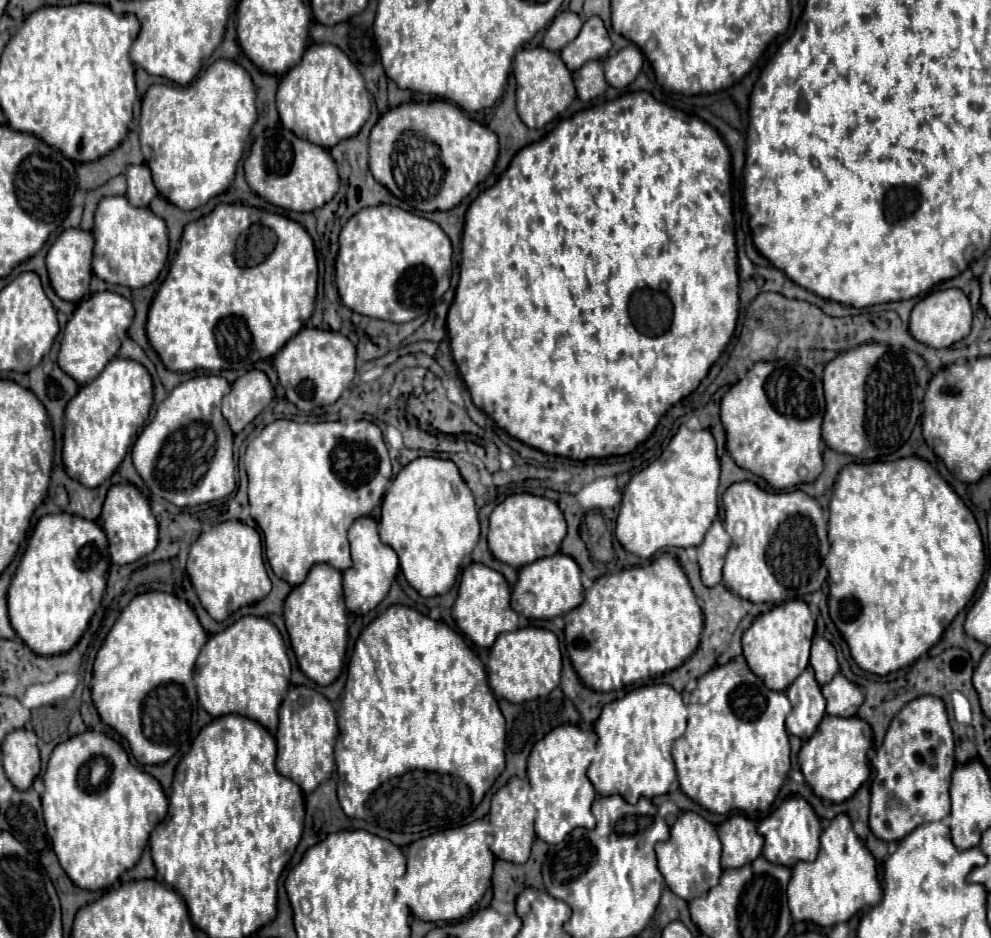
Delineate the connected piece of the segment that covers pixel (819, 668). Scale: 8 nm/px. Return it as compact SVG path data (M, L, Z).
M813 637L813 645L811 645L811 665L815 669L815 677L817 677L817 683L819 685L829 683L833 679L833 675L839 671L835 647L827 639Z

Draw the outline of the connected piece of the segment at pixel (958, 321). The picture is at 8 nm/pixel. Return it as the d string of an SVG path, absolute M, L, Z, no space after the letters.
M941 289L941 291L933 291L933 293L925 295L913 307L909 331L923 345L929 345L935 349L945 349L969 335L971 321L973 321L973 309L971 309L967 295L961 289Z

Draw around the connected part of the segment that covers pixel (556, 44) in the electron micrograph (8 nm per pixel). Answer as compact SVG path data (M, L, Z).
M563 11L563 13L559 13L559 15L551 21L551 25L545 29L543 47L549 49L549 51L559 53L569 41L573 41L573 39L579 35L581 25L583 25L583 21L579 19L577 13L573 13L573 11Z

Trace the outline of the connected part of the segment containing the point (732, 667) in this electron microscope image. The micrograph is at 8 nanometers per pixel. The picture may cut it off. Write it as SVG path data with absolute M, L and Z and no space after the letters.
M743 657L731 659L725 665L717 665L699 677L697 689L689 697L689 723L681 739L683 745L673 747L677 781L683 793L713 813L753 813L769 809L791 767L789 737L785 727L785 717L789 711L791 703L787 695L783 691L767 689L765 683L753 675Z

